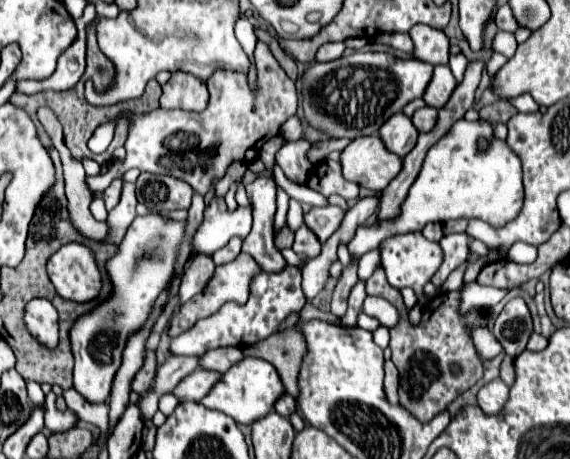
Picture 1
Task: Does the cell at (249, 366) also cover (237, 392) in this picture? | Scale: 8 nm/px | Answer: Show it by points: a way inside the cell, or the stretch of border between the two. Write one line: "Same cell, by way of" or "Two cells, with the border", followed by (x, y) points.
Same cell, by way of (235, 392)

